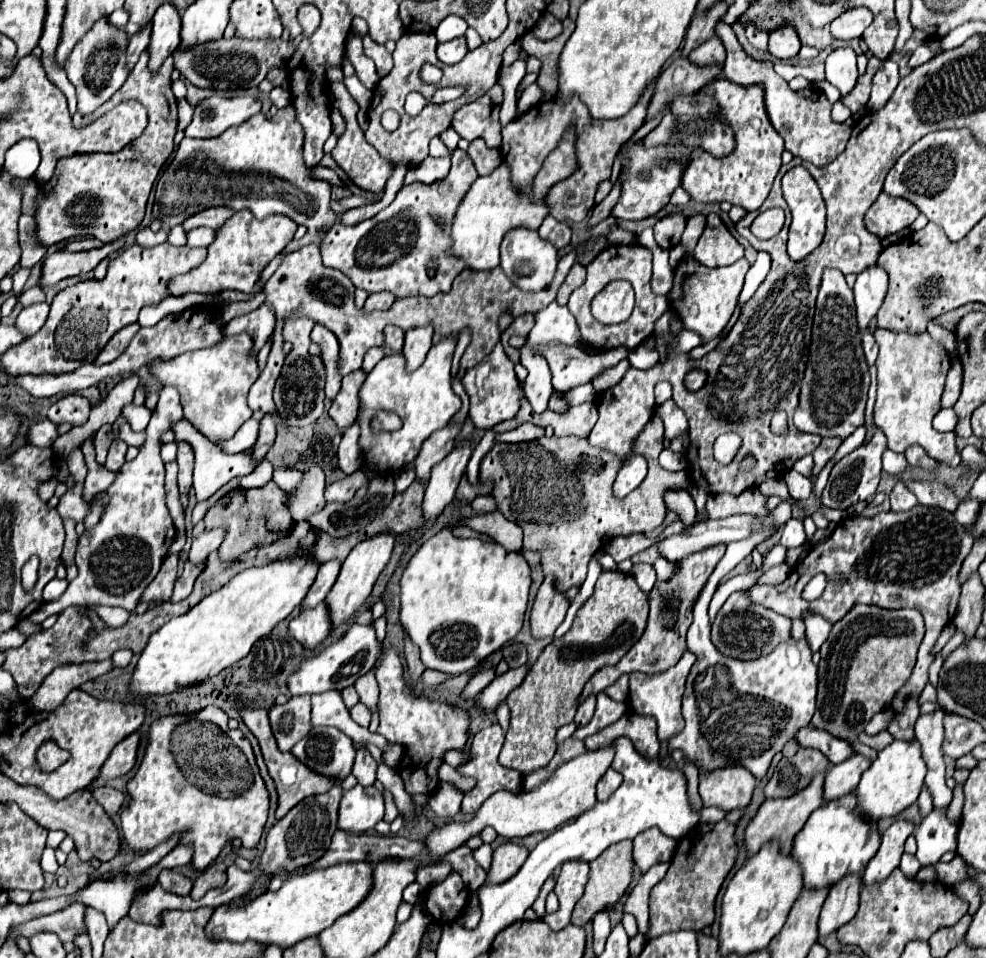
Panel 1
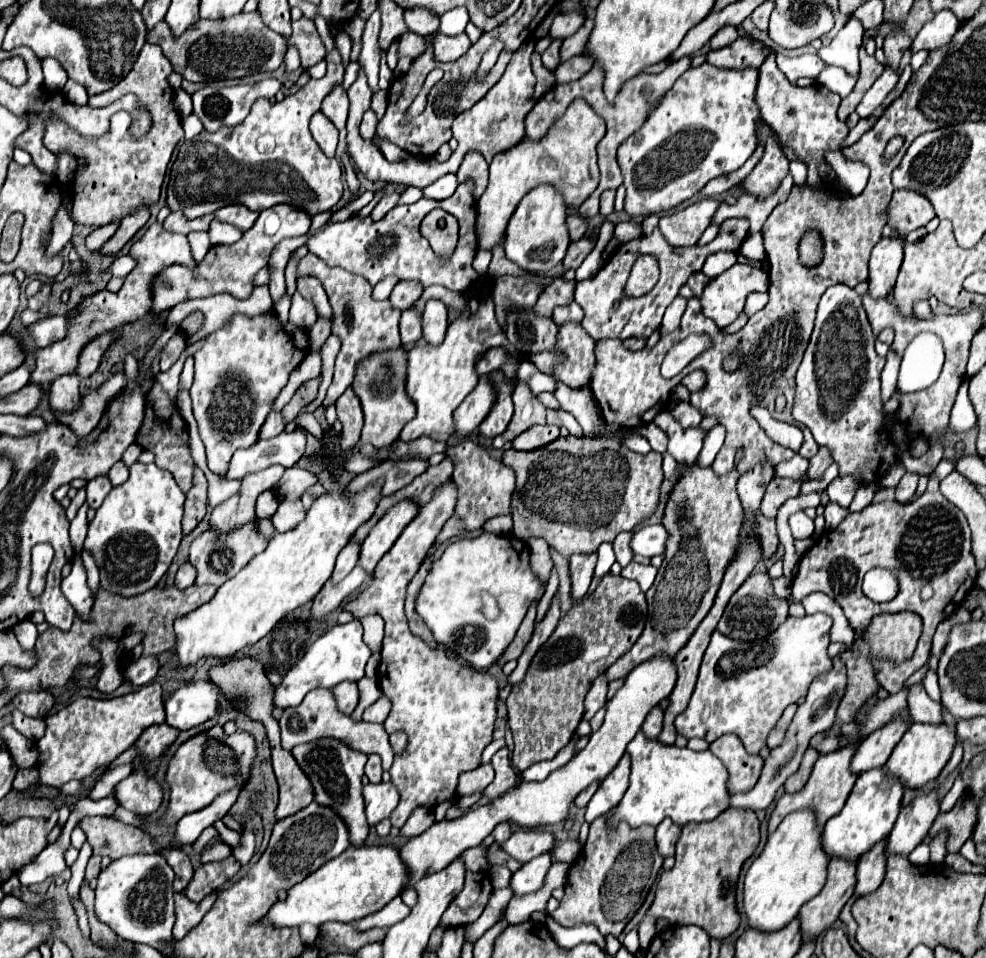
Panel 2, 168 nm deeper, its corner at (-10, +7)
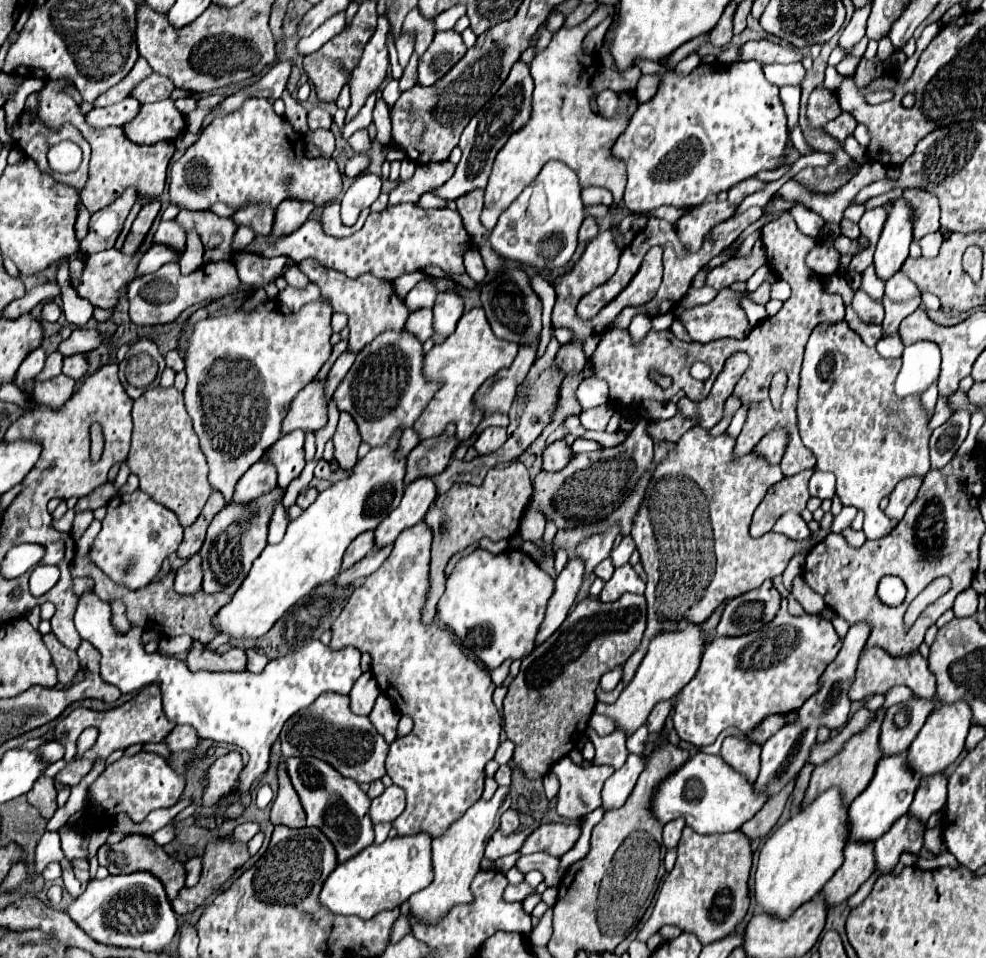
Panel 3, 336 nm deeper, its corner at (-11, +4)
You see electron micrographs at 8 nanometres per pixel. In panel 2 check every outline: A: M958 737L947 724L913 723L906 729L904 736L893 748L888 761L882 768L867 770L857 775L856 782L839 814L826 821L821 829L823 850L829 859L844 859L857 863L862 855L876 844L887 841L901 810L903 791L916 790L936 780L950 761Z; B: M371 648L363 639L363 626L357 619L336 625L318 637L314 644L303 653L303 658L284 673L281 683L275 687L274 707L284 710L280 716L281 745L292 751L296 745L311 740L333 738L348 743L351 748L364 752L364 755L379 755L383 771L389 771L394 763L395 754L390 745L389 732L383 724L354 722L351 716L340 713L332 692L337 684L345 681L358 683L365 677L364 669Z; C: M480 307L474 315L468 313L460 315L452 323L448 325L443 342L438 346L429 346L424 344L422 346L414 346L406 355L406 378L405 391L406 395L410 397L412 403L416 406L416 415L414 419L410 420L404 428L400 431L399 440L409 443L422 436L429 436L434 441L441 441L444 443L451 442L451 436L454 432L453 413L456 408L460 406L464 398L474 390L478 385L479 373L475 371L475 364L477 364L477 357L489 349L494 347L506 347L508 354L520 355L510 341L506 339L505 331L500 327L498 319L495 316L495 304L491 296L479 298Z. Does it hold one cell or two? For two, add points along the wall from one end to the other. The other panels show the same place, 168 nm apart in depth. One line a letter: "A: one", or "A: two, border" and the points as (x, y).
A: two, border (885, 766), (886, 770), (904, 789)
B: two, border (331, 689), (314, 687), (296, 706), (289, 706), (283, 709)
C: one

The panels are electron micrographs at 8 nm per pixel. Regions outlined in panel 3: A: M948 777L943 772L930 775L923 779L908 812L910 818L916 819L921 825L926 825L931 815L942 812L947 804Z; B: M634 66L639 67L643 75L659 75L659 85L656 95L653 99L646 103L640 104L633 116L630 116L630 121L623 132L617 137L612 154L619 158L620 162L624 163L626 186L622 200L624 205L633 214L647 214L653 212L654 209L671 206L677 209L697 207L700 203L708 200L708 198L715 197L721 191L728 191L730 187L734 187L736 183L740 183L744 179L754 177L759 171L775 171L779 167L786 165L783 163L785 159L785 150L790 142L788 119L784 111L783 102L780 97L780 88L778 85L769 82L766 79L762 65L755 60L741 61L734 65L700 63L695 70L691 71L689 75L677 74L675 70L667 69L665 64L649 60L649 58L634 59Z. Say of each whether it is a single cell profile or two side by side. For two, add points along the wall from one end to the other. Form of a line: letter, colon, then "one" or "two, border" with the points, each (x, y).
A: one
B: one

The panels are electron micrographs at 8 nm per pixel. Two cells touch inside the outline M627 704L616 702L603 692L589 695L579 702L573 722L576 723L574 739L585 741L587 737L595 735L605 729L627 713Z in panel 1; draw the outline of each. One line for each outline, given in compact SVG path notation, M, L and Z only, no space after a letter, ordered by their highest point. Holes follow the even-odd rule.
M603 692L597 694L597 703L595 706L595 713L592 716L592 720L584 727L579 727L573 735L574 739L580 739L585 741L587 737L595 735L601 729L605 729L620 719L622 715L627 713L627 704L616 702L608 694Z
M589 695L586 699L579 702L576 714L573 722L576 723L576 727L584 727L587 723L590 723L592 716L595 713L595 706L597 703L597 695Z

